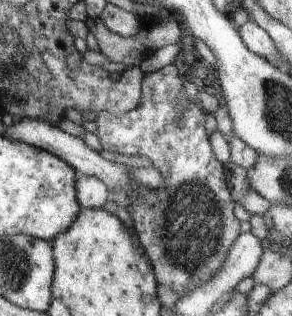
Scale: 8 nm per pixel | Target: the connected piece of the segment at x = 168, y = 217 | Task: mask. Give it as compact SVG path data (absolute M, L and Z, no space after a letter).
M173 62L155 73L144 75L140 102L135 109L116 116L100 111L95 123L98 126L97 136L104 150L126 156L147 157L161 174L163 187L154 190L155 204L142 204L143 199L134 190L129 197L129 213L134 220L133 227L139 236L140 244L153 266L155 281L180 296L182 300L188 289L196 290L220 272L232 245L241 235L241 222L234 215L235 203L227 185L224 164L215 157L205 131L207 112L192 103L183 114L183 123L177 125L177 98L184 83L184 76L179 75L178 70Z

